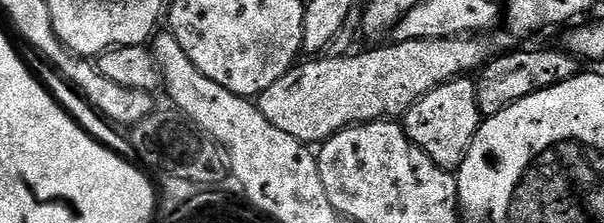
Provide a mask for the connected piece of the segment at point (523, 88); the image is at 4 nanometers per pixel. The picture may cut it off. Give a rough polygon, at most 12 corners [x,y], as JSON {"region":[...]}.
{"region":[[510,51],[476,75],[483,117],[579,74],[569,51]]}

